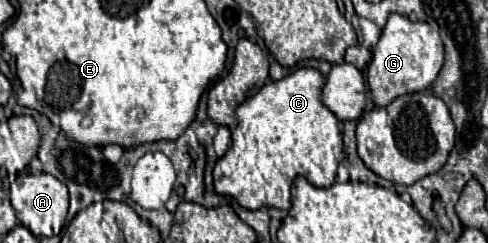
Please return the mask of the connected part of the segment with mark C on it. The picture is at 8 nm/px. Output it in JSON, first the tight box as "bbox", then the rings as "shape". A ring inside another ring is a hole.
{"bbox":[213,68,343,210],"shape":[[[297,68],[283,80],[265,84],[255,96],[247,98],[237,108],[239,126],[231,134],[231,146],[223,158],[217,160],[213,170],[215,190],[219,194],[229,194],[243,208],[255,210],[263,206],[273,206],[281,210],[291,208],[291,182],[295,176],[305,176],[313,186],[327,188],[335,182],[337,166],[343,154],[343,140],[339,122],[335,114],[321,102],[321,88],[325,78],[315,68]]]}

